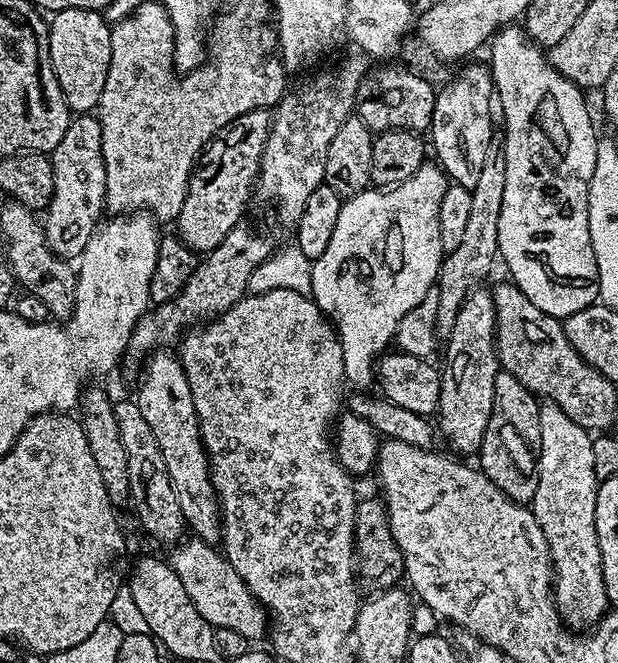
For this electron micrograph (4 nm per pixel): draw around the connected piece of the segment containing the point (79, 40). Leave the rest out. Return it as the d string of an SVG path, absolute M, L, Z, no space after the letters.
M62 10L51 13L48 26L50 62L62 86L64 102L76 114L88 114L102 98L102 86L106 86L106 70L110 70L109 21L94 10Z

